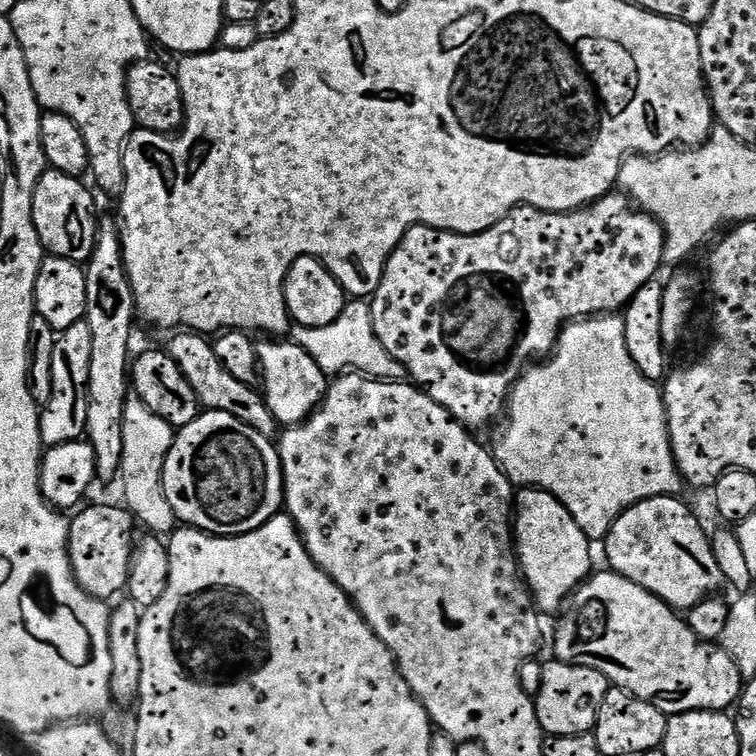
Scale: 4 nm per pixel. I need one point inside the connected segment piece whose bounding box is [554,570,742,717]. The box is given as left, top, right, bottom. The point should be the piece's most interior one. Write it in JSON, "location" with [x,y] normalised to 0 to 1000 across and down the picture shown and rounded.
{"location":[844,849]}

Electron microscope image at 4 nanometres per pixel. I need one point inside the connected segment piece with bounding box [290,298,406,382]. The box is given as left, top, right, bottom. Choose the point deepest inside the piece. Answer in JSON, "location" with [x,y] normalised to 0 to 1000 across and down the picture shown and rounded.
{"location":[462,455]}

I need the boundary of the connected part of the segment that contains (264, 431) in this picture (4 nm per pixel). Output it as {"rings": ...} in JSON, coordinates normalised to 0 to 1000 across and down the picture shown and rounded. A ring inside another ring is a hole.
{"rings":[[[238,437],[229,444],[233,446],[220,455],[220,464],[225,468],[225,474],[230,474],[230,479],[235,479],[235,489],[246,495],[246,505],[257,511],[257,521],[262,521],[266,536],[271,541],[304,548],[325,558],[325,563],[341,569],[341,574],[348,577],[360,579],[366,575],[365,554],[362,548],[357,548],[348,522],[335,509],[315,505],[315,500],[310,500],[310,495],[304,495],[304,489],[299,489],[294,479],[288,479],[288,468],[283,468],[279,448],[253,437]]]}

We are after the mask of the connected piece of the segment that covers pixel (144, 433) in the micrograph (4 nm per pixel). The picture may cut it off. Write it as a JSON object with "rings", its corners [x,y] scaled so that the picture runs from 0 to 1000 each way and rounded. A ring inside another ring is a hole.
{"rings":[[[177,521],[171,522],[167,553],[163,554],[163,616],[159,628],[167,659],[164,664],[189,697],[193,694],[200,705],[214,709],[230,704],[235,693],[216,644],[218,606],[229,589],[231,573],[231,567],[209,553],[187,528]]]}

